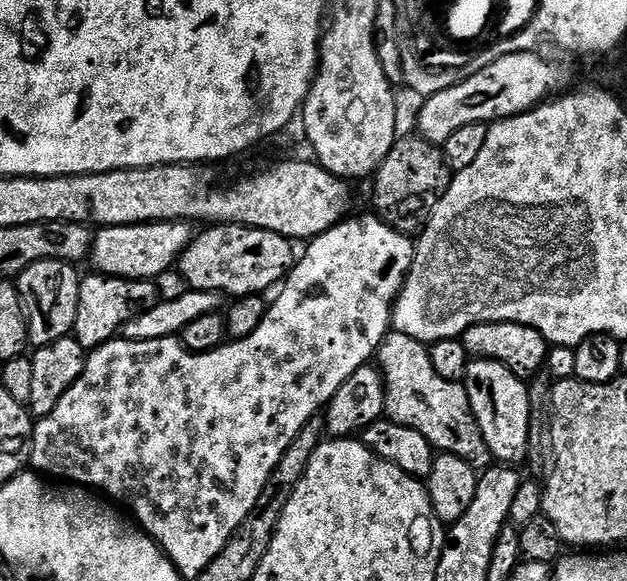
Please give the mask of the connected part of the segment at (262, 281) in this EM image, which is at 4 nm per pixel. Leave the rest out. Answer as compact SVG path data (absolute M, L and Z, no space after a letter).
M214 226L209 230L178 262L178 271L194 292L223 292L228 298L259 296L267 293L267 288L275 289L298 259L297 253L292 253L293 241L278 233L241 226Z

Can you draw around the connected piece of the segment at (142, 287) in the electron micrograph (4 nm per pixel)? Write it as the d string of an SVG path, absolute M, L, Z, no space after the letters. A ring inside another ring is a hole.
M93 274L85 275L80 282L80 297L78 298L78 318L74 329L75 335L79 337L85 345L99 346L107 344L134 318L146 314L146 310L154 310L154 306L162 299L161 289L151 280L123 280L121 276L108 276Z

